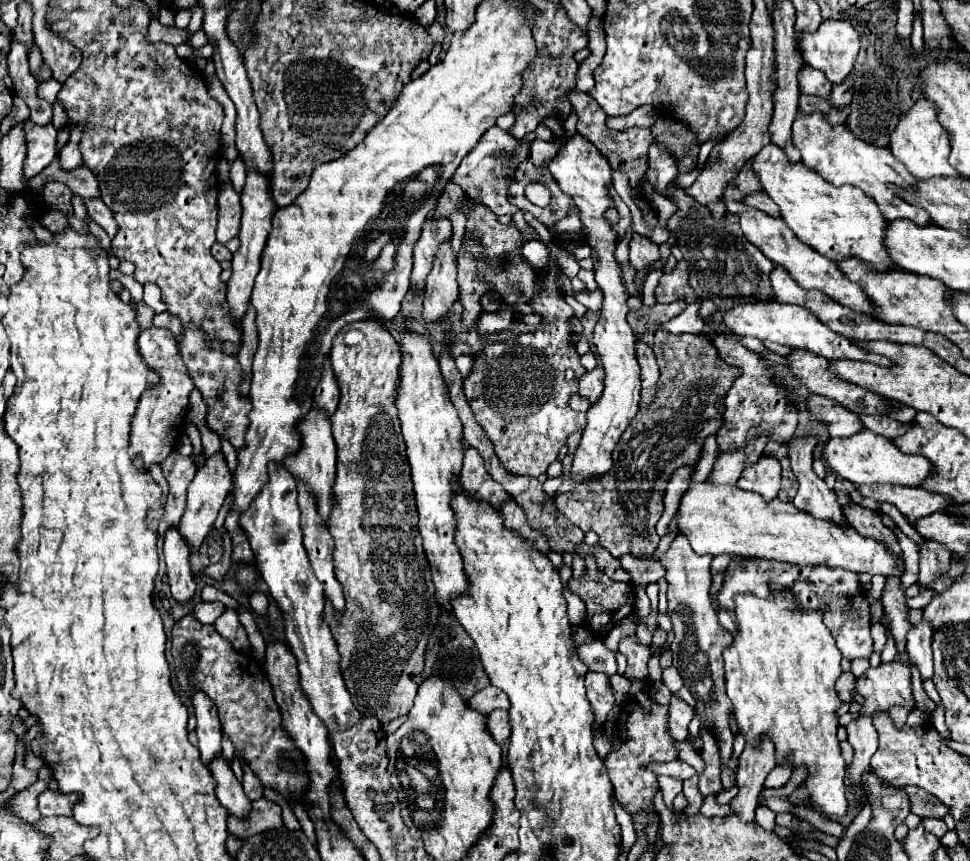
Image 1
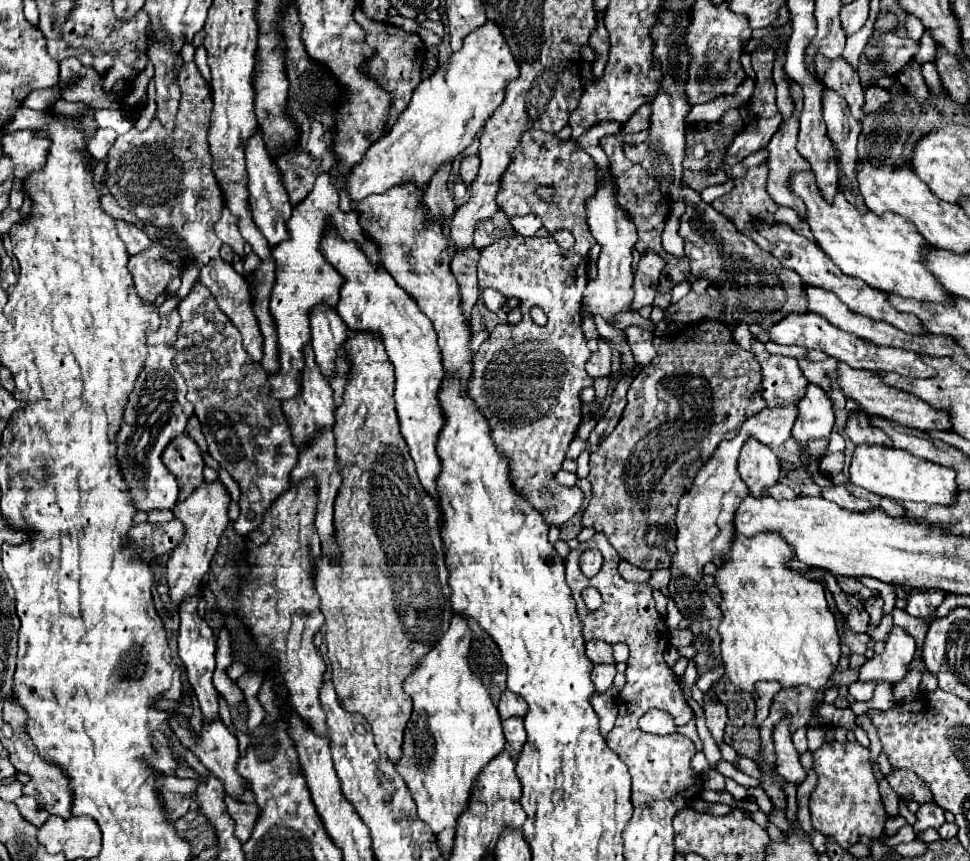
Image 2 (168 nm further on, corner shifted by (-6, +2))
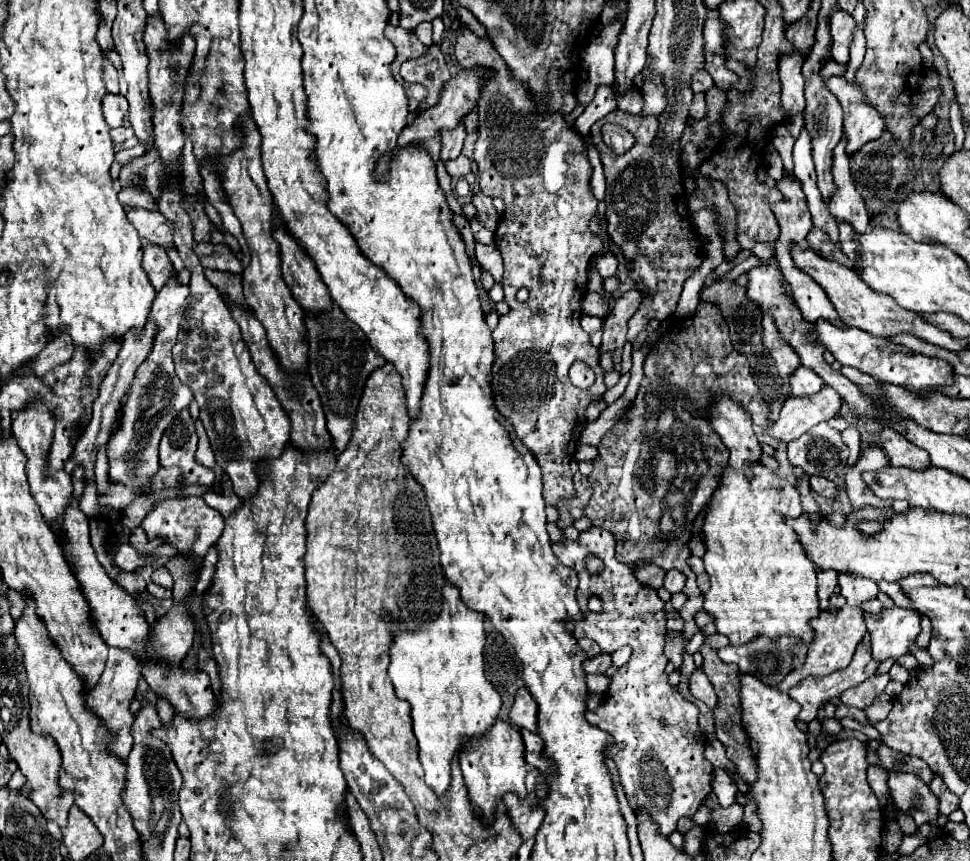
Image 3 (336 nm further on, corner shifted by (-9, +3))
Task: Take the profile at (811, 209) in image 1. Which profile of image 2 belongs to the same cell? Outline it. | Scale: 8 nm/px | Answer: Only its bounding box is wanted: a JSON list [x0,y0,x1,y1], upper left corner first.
[791,170,951,302]

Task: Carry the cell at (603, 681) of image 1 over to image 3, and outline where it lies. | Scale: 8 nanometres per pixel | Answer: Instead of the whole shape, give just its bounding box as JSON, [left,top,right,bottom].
[584,653,612,675]

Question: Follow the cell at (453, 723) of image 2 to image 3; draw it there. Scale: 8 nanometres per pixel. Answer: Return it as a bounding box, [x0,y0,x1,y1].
[388,583,500,797]

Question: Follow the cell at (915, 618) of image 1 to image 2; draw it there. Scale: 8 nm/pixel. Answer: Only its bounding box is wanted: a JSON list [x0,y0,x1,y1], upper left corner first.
[905,588,945,620]

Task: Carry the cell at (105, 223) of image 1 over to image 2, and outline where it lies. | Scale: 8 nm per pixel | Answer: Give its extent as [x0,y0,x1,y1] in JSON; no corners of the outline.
[117,220,151,254]

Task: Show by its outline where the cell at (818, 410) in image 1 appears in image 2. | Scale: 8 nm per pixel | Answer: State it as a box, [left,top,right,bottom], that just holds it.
[847,414,893,446]

